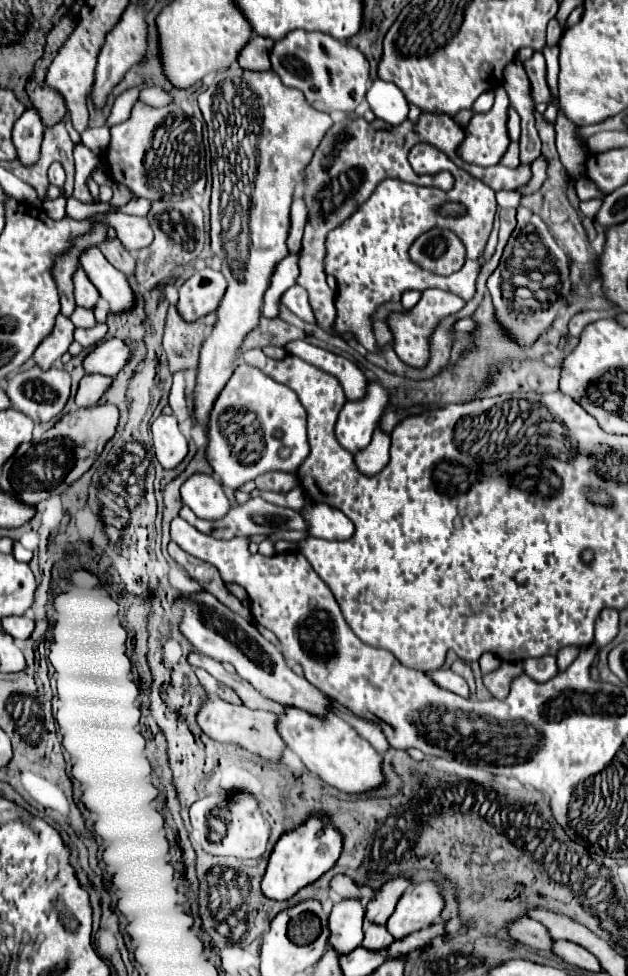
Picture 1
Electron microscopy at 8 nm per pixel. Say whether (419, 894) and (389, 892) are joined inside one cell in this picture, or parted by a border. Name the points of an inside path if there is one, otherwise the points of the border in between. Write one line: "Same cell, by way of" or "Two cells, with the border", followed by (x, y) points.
Two cells, with the border (386, 925), (388, 919), (392, 916), (392, 913), (394, 913), (396, 905), (400, 900), (400, 897), (412, 885)

